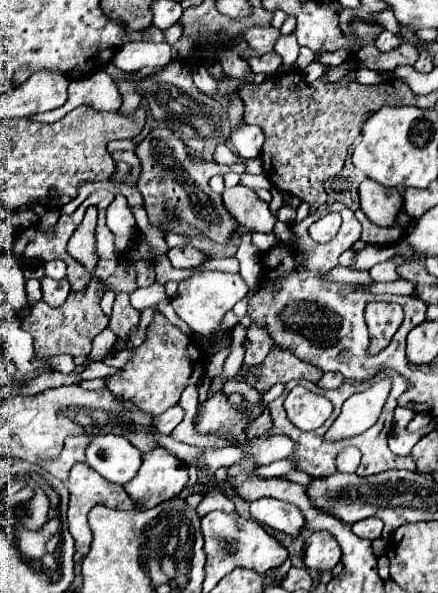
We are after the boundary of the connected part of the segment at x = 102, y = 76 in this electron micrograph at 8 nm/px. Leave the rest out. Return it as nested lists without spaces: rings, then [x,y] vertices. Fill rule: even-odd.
[[[98,71],[94,75],[74,79],[68,87],[66,103],[54,111],[46,111],[46,113],[38,115],[36,119],[44,121],[44,123],[54,123],[80,105],[92,107],[96,111],[118,111],[122,105],[122,95],[120,95],[114,79],[110,75]]]

